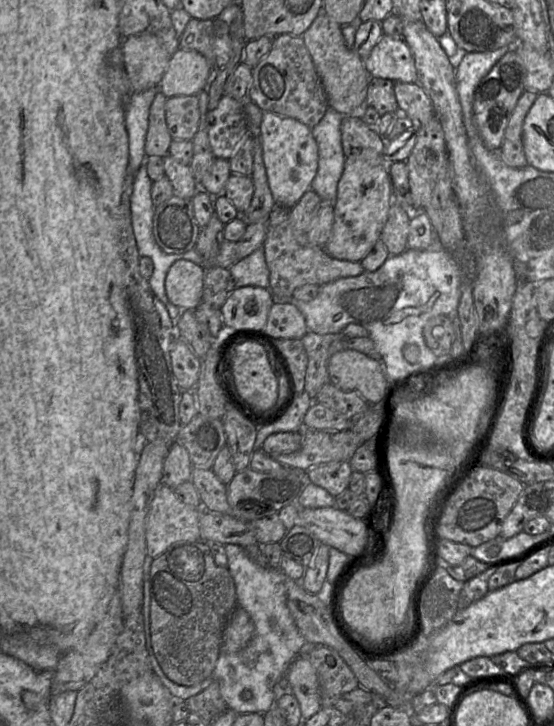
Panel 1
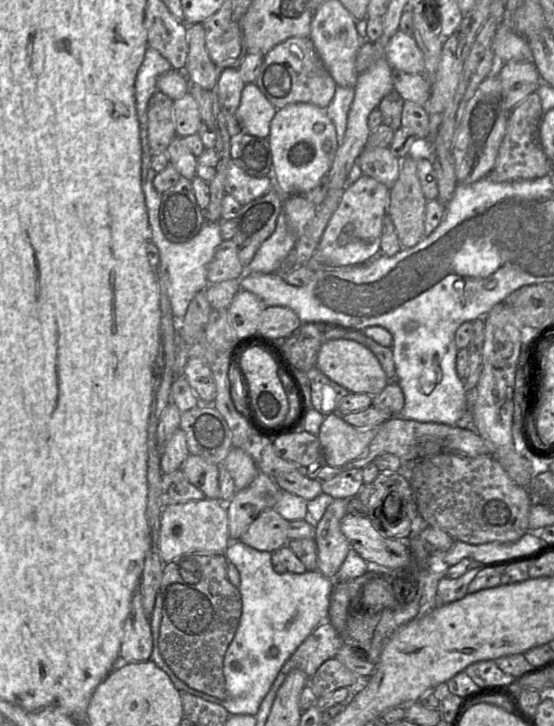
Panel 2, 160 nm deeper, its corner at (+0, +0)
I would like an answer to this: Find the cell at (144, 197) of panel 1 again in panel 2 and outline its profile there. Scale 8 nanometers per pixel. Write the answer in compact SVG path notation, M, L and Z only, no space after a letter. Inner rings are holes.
M149 167L149 169L147 169L147 179L142 180L148 223L151 230L150 241L157 246L160 256L160 265L169 275L168 295L171 301L173 315L179 322L184 318L188 306L194 296L208 287L208 266L214 257L216 249L223 239L221 237L220 223L205 221L200 231L189 241L185 243L170 242L165 237L160 227L159 208L162 194L160 194L153 186L153 180L156 174L157 173Z

